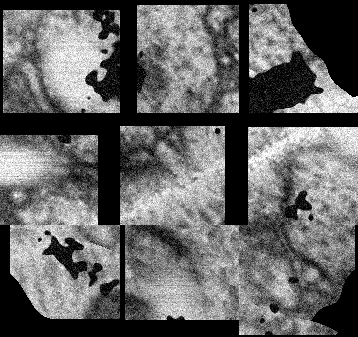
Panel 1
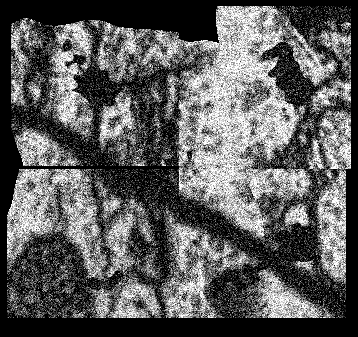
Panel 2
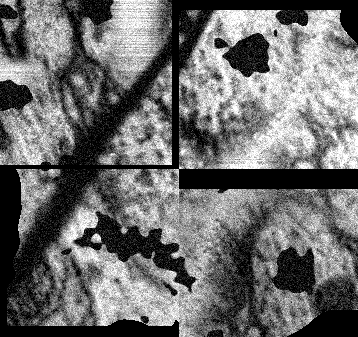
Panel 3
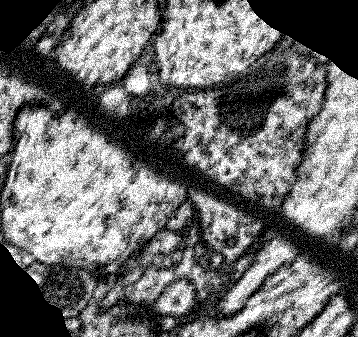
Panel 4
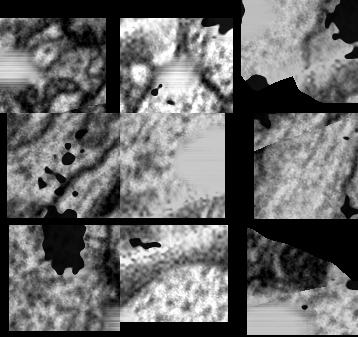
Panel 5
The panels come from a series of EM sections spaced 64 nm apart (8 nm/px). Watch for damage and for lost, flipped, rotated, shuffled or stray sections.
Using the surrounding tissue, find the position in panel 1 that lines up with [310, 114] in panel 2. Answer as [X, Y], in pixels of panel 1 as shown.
[216, 35]

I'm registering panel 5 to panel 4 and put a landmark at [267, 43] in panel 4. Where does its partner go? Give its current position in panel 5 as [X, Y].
[130, 306]

